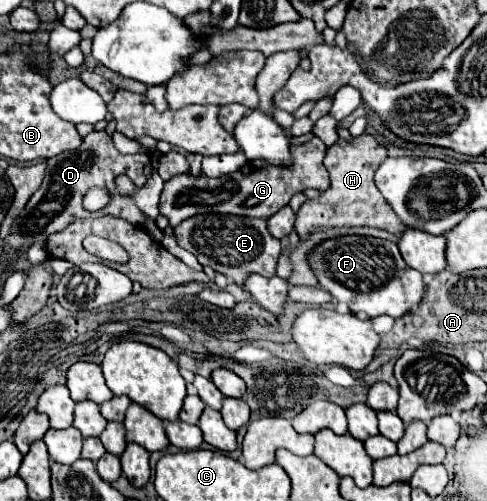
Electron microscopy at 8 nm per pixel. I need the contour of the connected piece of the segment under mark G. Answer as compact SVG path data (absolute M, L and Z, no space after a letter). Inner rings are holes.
M313 137L303 145L291 145L291 165L271 165L269 161L265 161L263 167L245 165L239 171L221 177L207 177L205 173L197 177L191 173L179 173L165 181L159 201L159 213L169 217L169 223L173 227L179 225L183 219L199 213L233 213L267 219L269 215L273 215L273 211L277 211L277 207L287 205L291 195L295 195L297 191L305 191L309 187L325 191L329 187L329 175L323 165L325 149L325 143L319 137Z

